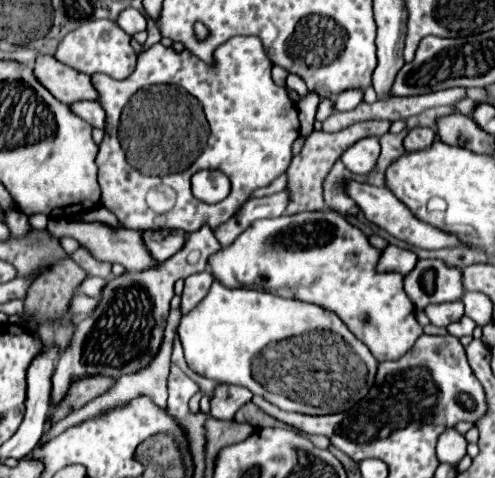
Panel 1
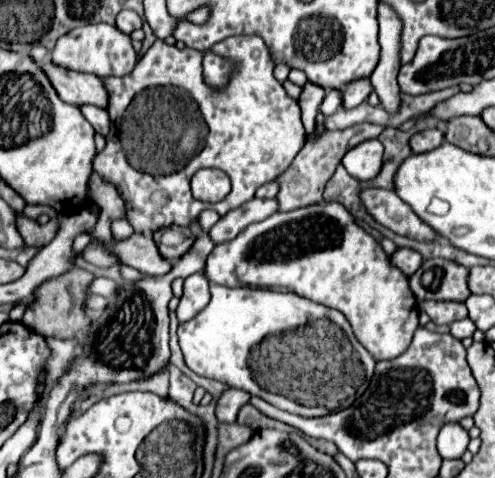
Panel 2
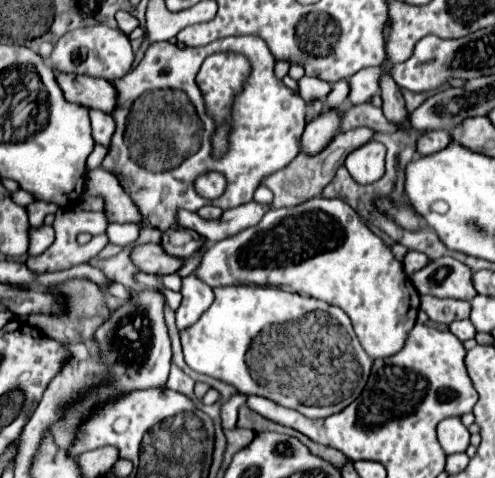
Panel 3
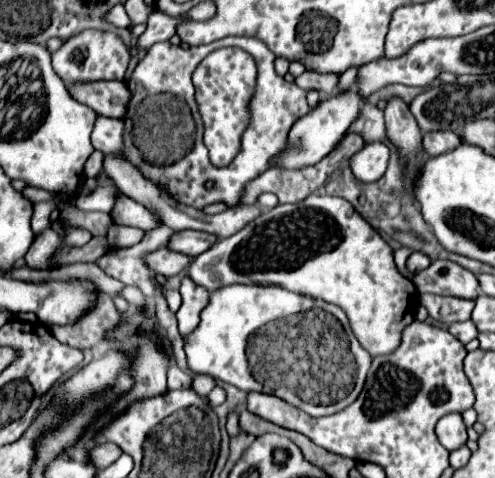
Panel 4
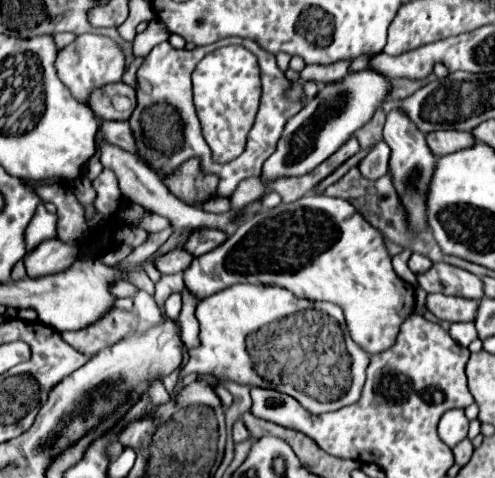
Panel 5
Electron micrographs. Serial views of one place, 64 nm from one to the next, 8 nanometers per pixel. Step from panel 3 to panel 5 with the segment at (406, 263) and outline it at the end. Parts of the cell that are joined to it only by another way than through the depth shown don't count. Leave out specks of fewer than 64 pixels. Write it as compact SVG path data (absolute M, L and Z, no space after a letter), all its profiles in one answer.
M412 254L410 260L408 260L408 268L410 268L414 274L422 274L422 272L426 272L430 266L432 266L432 262L430 262L426 256L422 256L422 254Z

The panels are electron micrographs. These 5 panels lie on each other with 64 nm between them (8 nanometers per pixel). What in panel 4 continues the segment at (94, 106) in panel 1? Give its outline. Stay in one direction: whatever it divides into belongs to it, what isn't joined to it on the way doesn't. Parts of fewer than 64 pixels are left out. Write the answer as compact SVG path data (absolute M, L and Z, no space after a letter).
M98 114L92 130L92 146L106 154L118 152L122 148L122 130L124 130L122 120Z

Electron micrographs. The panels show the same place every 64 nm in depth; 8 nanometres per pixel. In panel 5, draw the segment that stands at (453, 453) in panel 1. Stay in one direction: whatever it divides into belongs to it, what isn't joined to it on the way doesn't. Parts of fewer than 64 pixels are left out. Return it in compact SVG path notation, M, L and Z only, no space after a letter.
M448 410L438 424L438 436L440 440L454 448L460 440L464 440L468 434L468 420L464 416L464 410Z

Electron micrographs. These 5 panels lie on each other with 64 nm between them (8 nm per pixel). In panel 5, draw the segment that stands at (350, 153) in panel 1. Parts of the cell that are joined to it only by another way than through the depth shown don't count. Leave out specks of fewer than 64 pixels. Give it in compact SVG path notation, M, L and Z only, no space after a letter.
M378 142L376 146L370 148L370 152L358 162L358 170L364 178L368 180L378 180L388 172L388 158L390 158L390 148L386 142Z

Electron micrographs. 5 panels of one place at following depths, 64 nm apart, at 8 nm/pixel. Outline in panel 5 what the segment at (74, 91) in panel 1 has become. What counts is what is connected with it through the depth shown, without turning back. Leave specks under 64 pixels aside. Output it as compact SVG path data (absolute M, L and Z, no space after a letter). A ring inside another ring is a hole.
M116 82L116 84L106 84L104 88L98 88L96 92L92 92L92 96L88 96L88 106L94 110L94 114L100 120L128 120L134 106L136 106L136 96L134 96L134 88L124 84L124 82ZM114 96L126 96L132 102L130 110L116 110L112 106L112 98Z

